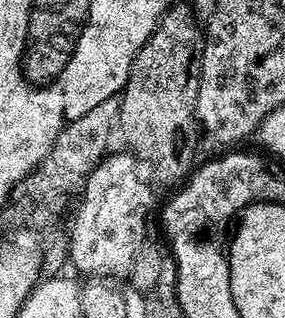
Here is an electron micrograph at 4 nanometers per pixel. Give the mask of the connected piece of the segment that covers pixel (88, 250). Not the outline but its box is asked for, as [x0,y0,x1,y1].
[68,153,152,275]

